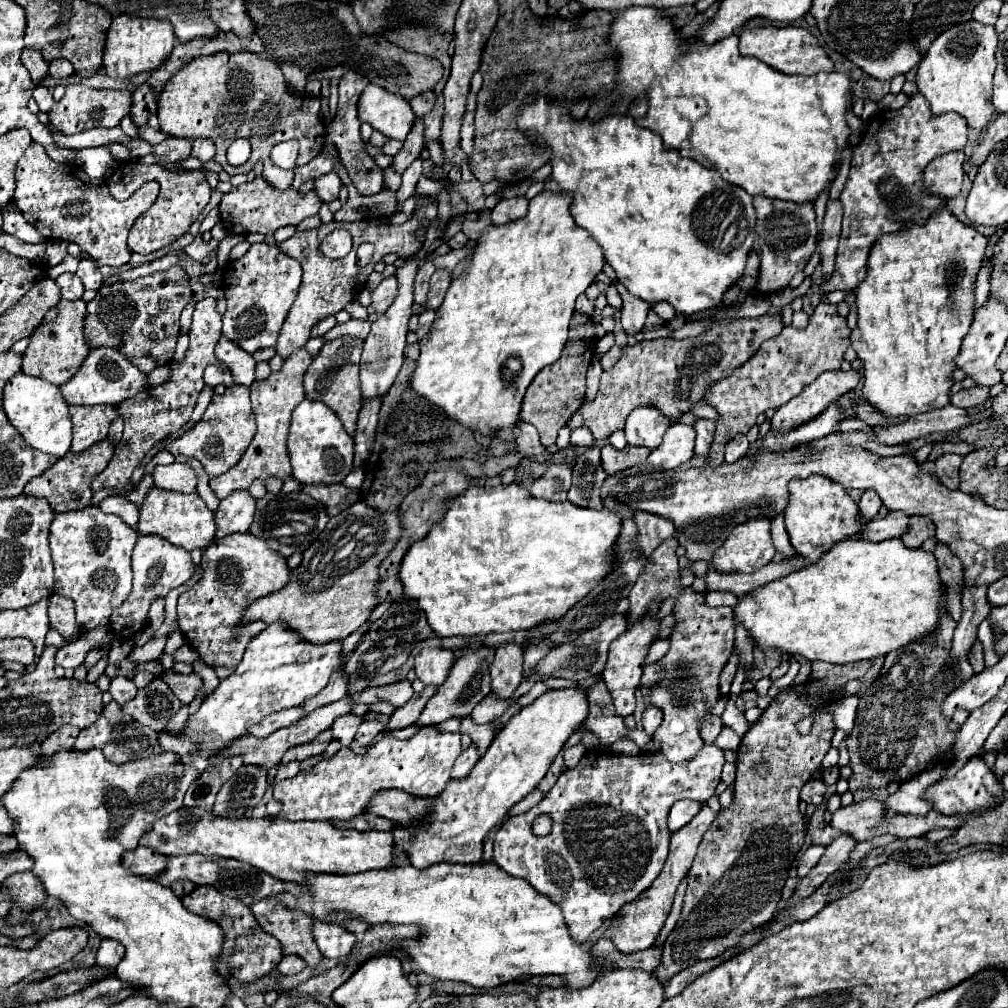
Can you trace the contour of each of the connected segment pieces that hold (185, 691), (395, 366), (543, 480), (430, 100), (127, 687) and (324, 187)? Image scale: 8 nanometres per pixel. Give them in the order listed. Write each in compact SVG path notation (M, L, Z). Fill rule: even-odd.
M162 669L158 677L174 691L174 695L180 699L182 705L190 705L192 699L198 693L202 693L202 677L196 673L180 675L174 669Z
M416 255L408 257L402 267L396 269L398 279L398 295L394 303L388 307L384 315L380 315L370 329L370 335L364 341L362 361L360 361L360 383L362 383L362 397L370 399L376 395L388 393L392 387L402 361L404 361L404 349L406 349L406 335L408 335L408 319L412 317L412 305L414 305L414 277L418 273Z
M550 465L546 473L530 487L530 497L546 501L566 501L566 493L572 483L572 469L568 465Z
M424 91L424 93L410 99L410 107L418 117L424 117L434 107L434 99L436 99L434 91Z
M114 677L110 683L110 695L118 705L132 701L132 697L136 697L136 693L138 693L138 687L126 677Z
M334 171L328 173L328 175L324 175L324 177L318 177L318 179L316 179L316 185L314 185L316 193L320 195L320 199L322 199L324 203L330 203L330 201L338 199L340 187L342 187L342 181L340 181L340 177L338 177Z

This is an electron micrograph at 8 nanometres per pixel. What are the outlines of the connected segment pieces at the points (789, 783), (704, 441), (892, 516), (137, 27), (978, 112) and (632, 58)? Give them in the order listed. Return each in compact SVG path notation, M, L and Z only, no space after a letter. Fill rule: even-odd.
M860 661L852 665L814 663L812 681L804 685L806 695L814 695L814 697L786 697L786 691L780 691L776 699L770 703L770 707L762 713L760 721L756 721L750 727L750 731L742 737L742 743L738 747L738 759L736 759L738 771L736 771L736 783L734 783L734 801L730 807L720 811L718 819L704 833L704 839L698 847L698 853L686 877L688 891L684 897L682 913L678 917L674 931L668 935L662 947L664 951L662 965L652 973L658 981L668 981L676 973L684 971L686 967L698 961L714 959L722 955L726 949L734 947L744 933L756 927L762 927L766 921L772 919L772 915L778 909L778 901L780 901L788 871L806 837L804 833L806 827L798 811L800 789L804 787L806 781L812 779L814 771L822 767L822 759L830 751L830 739L836 731L832 725L832 717L828 711L824 711L824 707L836 701L832 695L838 685L846 683L848 679L860 679L868 671L868 667L870 667L868 661ZM808 715L814 715L814 723L812 723L812 729L806 735L802 735L796 731L796 723ZM760 761L770 765L770 771L766 777L760 777L752 769L754 763L760 763Z
M698 419L694 423L694 429L696 429L696 449L694 453L700 455L700 457L706 457L710 453L710 445L712 445L712 439L714 439L714 421L708 421L708 419Z
M890 511L888 517L874 517L868 527L868 533L864 533L864 537L860 539L868 539L868 541L884 541L890 537L902 537L904 533L908 533L908 525L910 525L910 517L902 511Z
M120 15L112 21L106 37L104 69L108 77L122 81L138 73L152 73L166 63L166 59L172 55L174 45L176 45L176 37L170 21L140 21L140 17Z
M978 21L960 23L932 41L930 49L926 51L926 57L918 65L916 85L936 115L954 111L968 121L968 127L974 129L984 129L992 121L996 113L992 105L996 43L998 35L994 27L982 25Z
M628 7L626 11L616 11L616 19L612 23L612 47L616 49L616 53L620 53L620 81L624 79L624 89L628 89L628 101L632 101L632 97L640 97L642 93L648 95L648 113L644 119L636 119L636 123L640 127L646 127L654 133L658 133L664 141L664 149L674 149L678 151L682 157L690 157L694 161L698 161L704 167L716 169L724 181L742 187L744 191L748 191L750 195L764 195L770 199L782 199L782 201L792 201L792 203L814 203L818 199L818 195L836 179L836 167L840 167L842 157L838 157L848 145L850 145L850 127L846 123L846 111L850 109L850 95L852 95L852 85L850 85L850 77L846 73L818 73L818 75L784 75L772 67L768 67L766 63L762 63L756 57L744 57L738 51L738 37L730 35L710 47L702 45L702 43L692 43L686 51L686 55L680 53L682 45L686 41L676 37L676 29L672 29L672 25L668 25L666 17L662 17L662 11L658 9L646 9L646 7Z

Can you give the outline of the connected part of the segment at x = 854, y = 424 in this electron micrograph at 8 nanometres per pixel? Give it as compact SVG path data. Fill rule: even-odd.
M844 419L838 425L836 431L840 431L840 433L854 433L854 431L868 431L868 427L860 419Z

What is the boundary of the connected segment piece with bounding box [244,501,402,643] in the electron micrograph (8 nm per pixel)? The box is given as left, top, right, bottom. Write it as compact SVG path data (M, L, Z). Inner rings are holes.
M358 501L344 509L344 513L332 517L320 539L312 545L316 551L304 553L290 583L284 589L254 601L244 611L244 621L264 621L268 625L284 621L310 643L346 639L368 621L372 609L380 603L376 593L376 583L380 581L378 567L402 535L400 515L400 511L378 511ZM360 529L368 529L368 537L362 541L356 539Z

